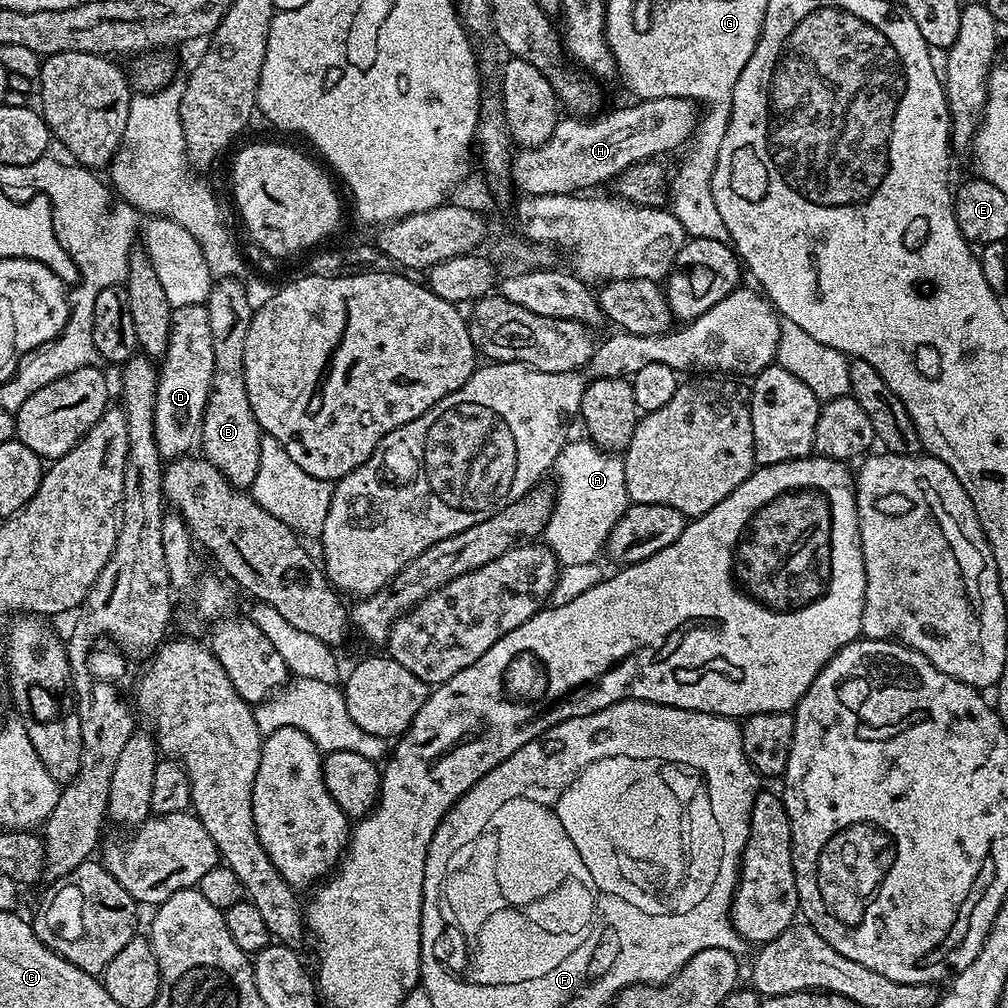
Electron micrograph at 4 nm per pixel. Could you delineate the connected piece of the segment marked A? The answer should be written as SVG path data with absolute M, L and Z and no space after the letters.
M578 440L565 443L554 465L554 476L558 478L556 485L555 508L551 512L550 522L547 523L542 536L545 545L551 549L557 561L564 567L584 566L590 563L607 545L610 530L620 520L622 514L630 506L628 491L625 484L624 461L621 457L608 453L597 447L591 441Z

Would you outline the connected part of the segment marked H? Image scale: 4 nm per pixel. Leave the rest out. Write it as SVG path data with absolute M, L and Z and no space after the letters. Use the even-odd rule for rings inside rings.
M654 98L653 100L637 99L629 108L616 108L613 112L605 111L595 118L557 119L554 134L537 148L526 148L517 151L512 158L512 183L521 188L524 196L545 196L546 194L573 194L592 190L595 184L613 181L628 167L645 160L663 157L663 152L683 149L700 121L701 109L695 100L686 98Z

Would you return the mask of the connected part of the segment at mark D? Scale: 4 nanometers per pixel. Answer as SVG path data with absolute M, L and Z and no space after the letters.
M191 304L190 306L178 306L172 309L172 329L170 330L170 342L166 354L162 358L162 363L158 368L159 376L157 378L157 394L156 394L156 418L155 433L157 450L164 458L179 458L193 451L192 443L197 443L198 437L201 435L204 426L204 411L208 405L208 396L212 392L212 379L214 378L214 338L210 338L210 314L204 304Z

